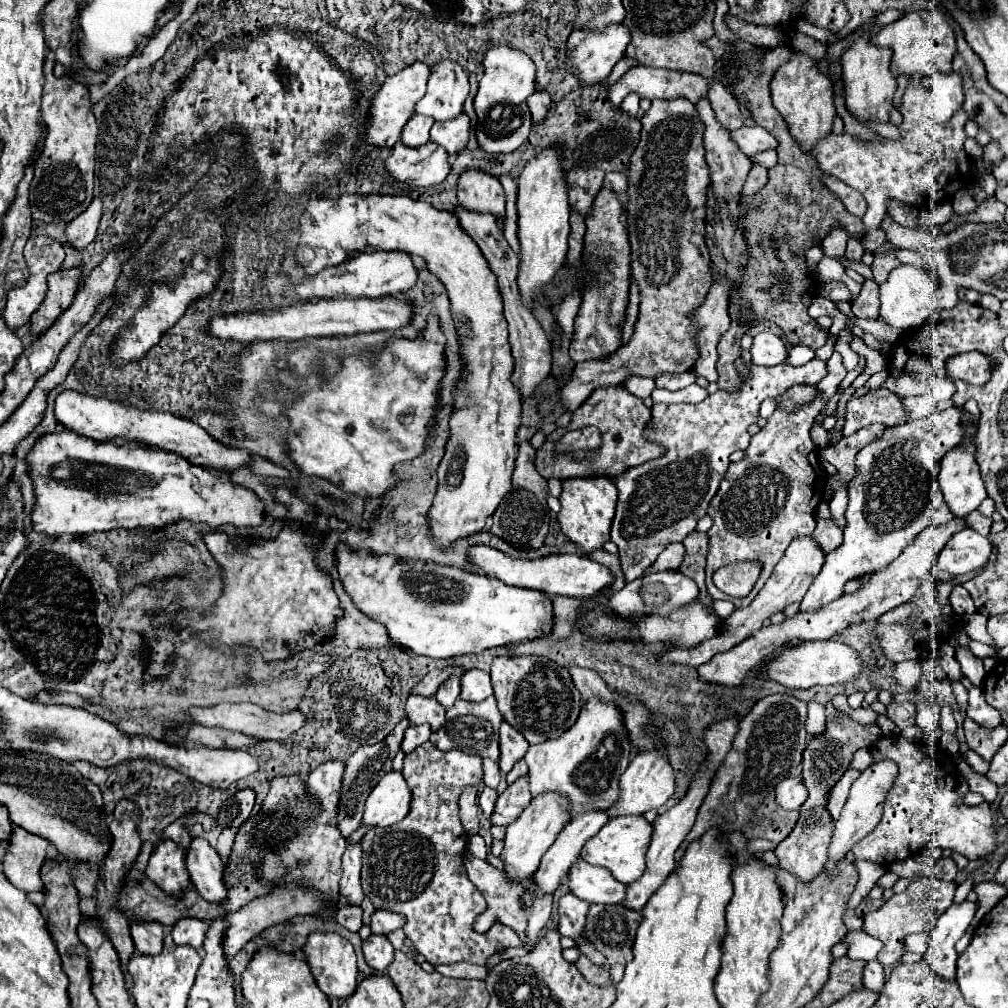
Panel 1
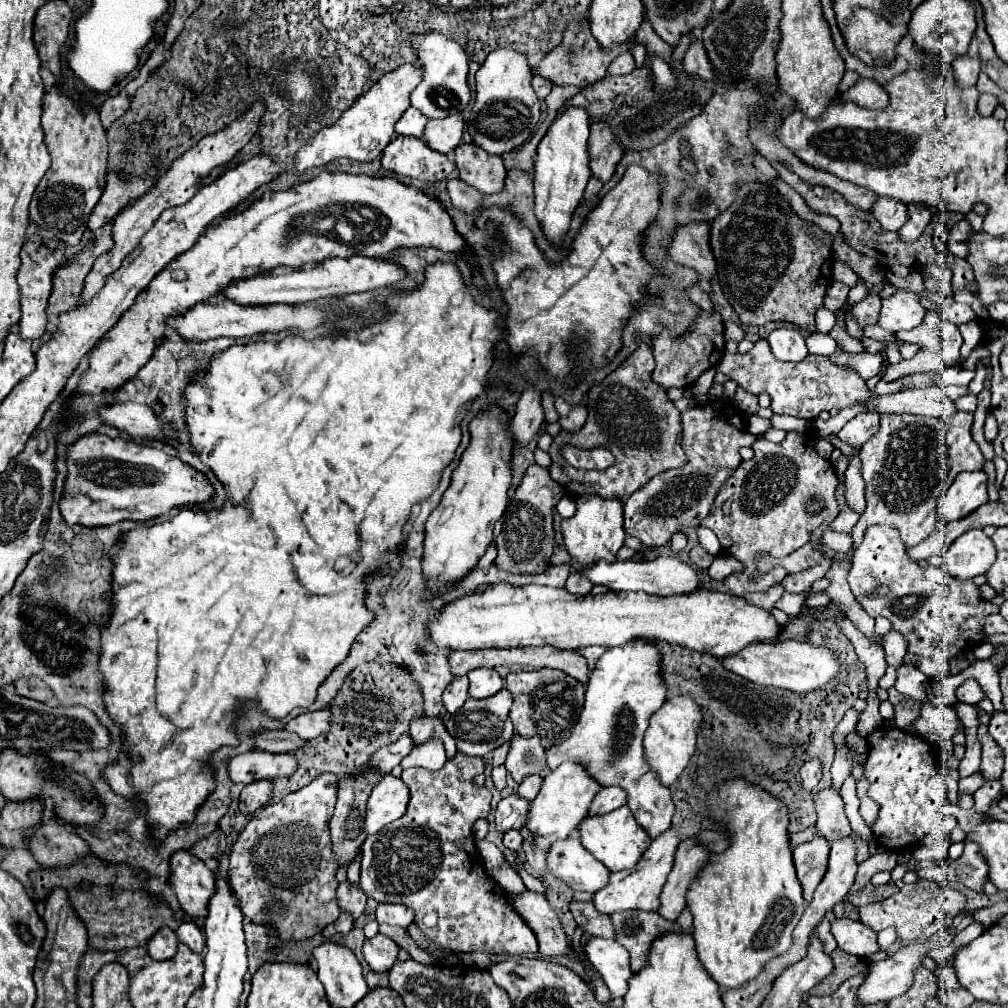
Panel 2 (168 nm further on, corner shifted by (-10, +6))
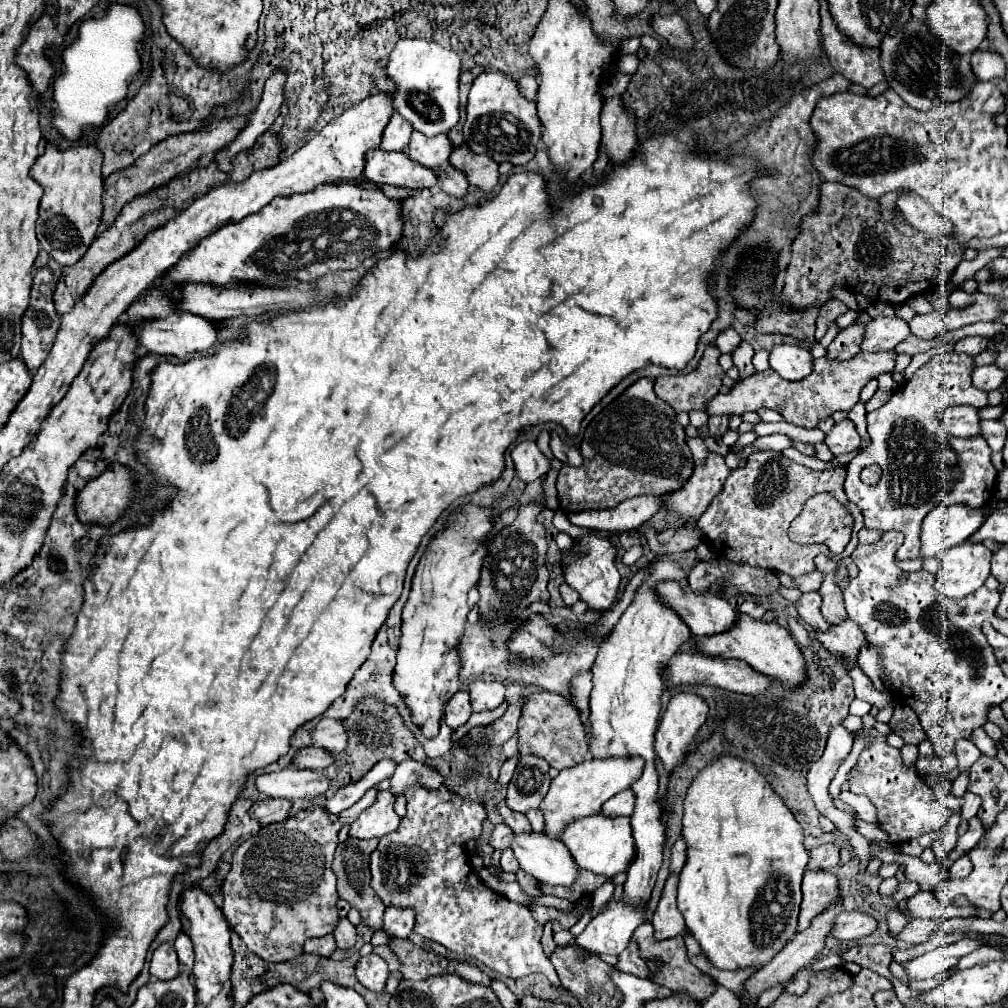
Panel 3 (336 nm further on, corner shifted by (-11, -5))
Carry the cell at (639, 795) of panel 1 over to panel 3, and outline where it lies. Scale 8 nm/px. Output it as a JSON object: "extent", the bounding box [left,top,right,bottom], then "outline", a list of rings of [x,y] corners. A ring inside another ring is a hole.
{"extent":[656,693,708,771],"outline":[[[674,693],[656,729],[656,755],[672,771],[696,739],[698,727],[708,717],[708,703],[696,693]]]}

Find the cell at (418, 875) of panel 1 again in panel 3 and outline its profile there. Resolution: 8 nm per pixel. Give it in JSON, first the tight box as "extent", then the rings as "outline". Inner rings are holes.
{"extent":[370,787,564,993],"outline":[[[412,787],[412,791],[408,791],[406,795],[406,801],[408,801],[408,813],[402,819],[400,827],[394,833],[382,837],[380,845],[370,855],[372,889],[382,899],[382,903],[386,907],[412,907],[416,911],[414,931],[424,939],[436,941],[458,955],[476,957],[480,963],[498,971],[504,977],[520,979],[536,971],[544,973],[552,983],[552,987],[562,993],[564,987],[556,975],[556,969],[550,963],[550,959],[544,955],[540,945],[542,925],[534,921],[528,907],[508,901],[504,895],[502,895],[502,907],[498,907],[500,895],[482,883],[482,879],[478,877],[478,873],[474,873],[468,861],[468,851],[464,843],[480,837],[482,821],[486,819],[486,809],[480,803],[462,799],[444,787],[432,791],[424,787]]]}

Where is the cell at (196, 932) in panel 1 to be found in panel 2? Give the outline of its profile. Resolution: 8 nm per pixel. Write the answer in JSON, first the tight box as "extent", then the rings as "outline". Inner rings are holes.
{"extent":[177,920,205,952],"outline":[[[187,920],[177,928],[177,938],[179,938],[179,942],[187,944],[193,952],[201,952],[205,948],[203,926],[193,922],[193,920]]]}

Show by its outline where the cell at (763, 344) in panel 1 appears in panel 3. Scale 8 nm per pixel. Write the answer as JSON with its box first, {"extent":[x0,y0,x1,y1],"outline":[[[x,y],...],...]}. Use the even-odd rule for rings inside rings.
{"extent":[770,345,814,381],"outline":[[[776,345],[770,353],[770,367],[788,381],[800,381],[812,373],[814,359],[808,349],[796,345]]]}

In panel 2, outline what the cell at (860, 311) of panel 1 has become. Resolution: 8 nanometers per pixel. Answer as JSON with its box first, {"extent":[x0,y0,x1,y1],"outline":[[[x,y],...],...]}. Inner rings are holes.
{"extent":[853,294,881,326],"outline":[[[867,294],[859,304],[853,306],[853,318],[865,326],[865,324],[875,324],[879,318],[879,310],[881,310],[881,298],[879,294]]]}

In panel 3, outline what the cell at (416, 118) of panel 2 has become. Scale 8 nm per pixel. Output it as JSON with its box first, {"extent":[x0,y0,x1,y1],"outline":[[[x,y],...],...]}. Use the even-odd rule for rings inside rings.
{"extent":[380,113,414,151],"outline":[[[392,113],[388,127],[382,133],[380,149],[382,151],[404,151],[408,147],[408,139],[412,131],[414,131],[412,125],[404,117],[400,117],[398,113]]]}

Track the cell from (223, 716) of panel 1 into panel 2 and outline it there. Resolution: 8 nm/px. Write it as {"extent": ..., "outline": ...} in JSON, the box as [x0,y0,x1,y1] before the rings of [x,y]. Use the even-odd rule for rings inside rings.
{"extent":[285,710,331,740],"outline":[[[329,710],[305,712],[305,714],[299,714],[297,718],[289,720],[289,724],[285,724],[285,730],[295,732],[295,734],[297,734],[299,738],[303,738],[303,740],[311,740],[311,738],[327,732],[329,720],[331,720]]]}

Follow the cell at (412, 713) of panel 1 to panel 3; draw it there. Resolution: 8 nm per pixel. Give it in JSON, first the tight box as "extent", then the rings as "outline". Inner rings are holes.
{"extent":[390,759,442,797],"outline":[[[406,759],[400,763],[390,777],[390,793],[394,797],[404,795],[406,789],[414,785],[422,785],[424,789],[438,789],[442,785],[442,775],[436,769],[430,769],[426,763],[416,763],[412,759]]]}

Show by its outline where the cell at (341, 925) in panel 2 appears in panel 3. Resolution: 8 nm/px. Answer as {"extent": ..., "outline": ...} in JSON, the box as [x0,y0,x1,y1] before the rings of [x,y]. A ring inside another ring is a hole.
{"extent":[304,935,336,957],"outline":[[[324,935],[324,937],[318,937],[318,939],[310,939],[304,943],[304,953],[316,953],[316,955],[324,955],[324,957],[330,957],[336,949],[336,943],[334,943],[334,937],[332,935]]]}

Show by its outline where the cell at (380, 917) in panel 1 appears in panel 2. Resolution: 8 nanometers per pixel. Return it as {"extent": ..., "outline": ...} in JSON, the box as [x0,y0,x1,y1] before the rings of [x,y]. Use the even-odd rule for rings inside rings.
{"extent":[377,904,413,928],"outline":[[[379,904],[377,906],[377,922],[407,928],[413,922],[413,912],[411,912],[411,908],[399,906],[399,904]]]}

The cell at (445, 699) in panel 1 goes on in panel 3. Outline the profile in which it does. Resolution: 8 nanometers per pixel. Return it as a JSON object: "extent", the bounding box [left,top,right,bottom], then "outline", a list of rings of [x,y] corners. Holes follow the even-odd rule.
{"extent":[444,691,472,729],"outline":[[[458,691],[458,693],[448,701],[444,721],[448,723],[448,727],[458,729],[460,725],[464,725],[464,723],[468,721],[470,715],[472,715],[472,707],[470,707],[468,691]]]}

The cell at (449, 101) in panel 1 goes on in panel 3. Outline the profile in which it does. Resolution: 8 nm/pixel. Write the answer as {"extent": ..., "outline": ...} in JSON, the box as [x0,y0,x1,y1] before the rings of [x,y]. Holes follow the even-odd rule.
{"extent":[386,39,460,137],"outline":[[[402,39],[396,43],[388,65],[386,77],[394,81],[394,109],[416,131],[434,137],[448,133],[458,123],[458,85],[460,85],[460,57],[426,39]]]}

